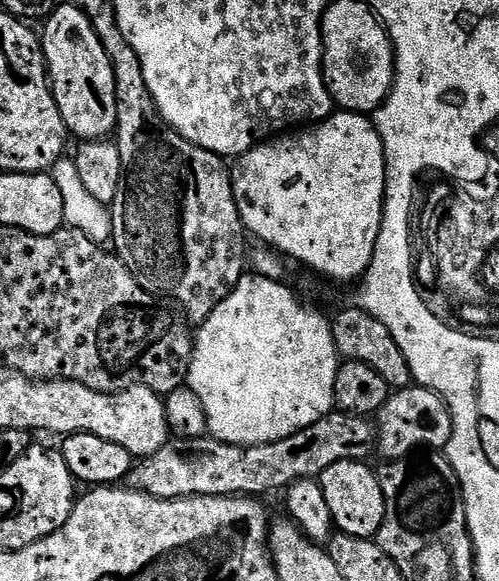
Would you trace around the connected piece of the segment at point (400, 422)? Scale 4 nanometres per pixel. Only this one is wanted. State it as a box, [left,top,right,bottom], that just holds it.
[375,387,449,459]

